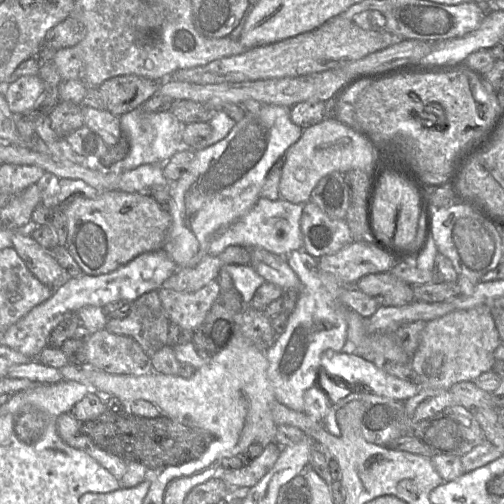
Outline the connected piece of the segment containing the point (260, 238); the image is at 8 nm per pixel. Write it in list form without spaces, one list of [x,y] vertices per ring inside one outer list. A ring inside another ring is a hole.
[[[260,197],[254,207],[231,225],[219,231],[211,240],[207,256],[216,256],[229,246],[258,247],[286,256],[303,248],[300,219],[304,204],[293,204],[285,199],[269,200]]]

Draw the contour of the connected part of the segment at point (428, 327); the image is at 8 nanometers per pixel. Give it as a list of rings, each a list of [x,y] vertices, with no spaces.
[[[487,306],[457,310],[425,323],[417,350],[410,365],[418,378],[420,389],[449,390],[460,382],[473,382],[492,370],[495,350],[500,338]]]

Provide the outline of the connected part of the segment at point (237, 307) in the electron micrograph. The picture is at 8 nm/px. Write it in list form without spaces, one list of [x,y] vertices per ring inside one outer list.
[[[220,270],[216,279],[220,295],[204,321],[194,330],[192,342],[209,355],[224,349],[236,331],[240,331],[240,314],[245,308],[230,275]]]

